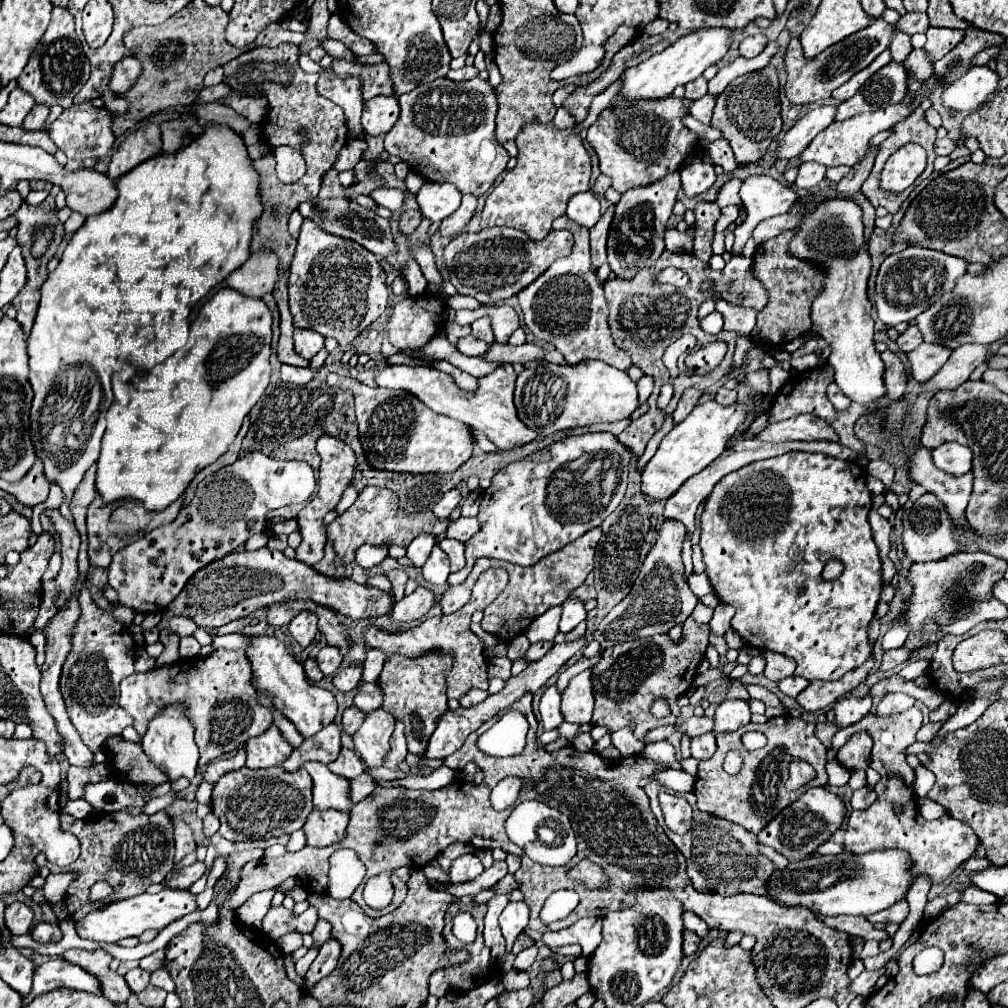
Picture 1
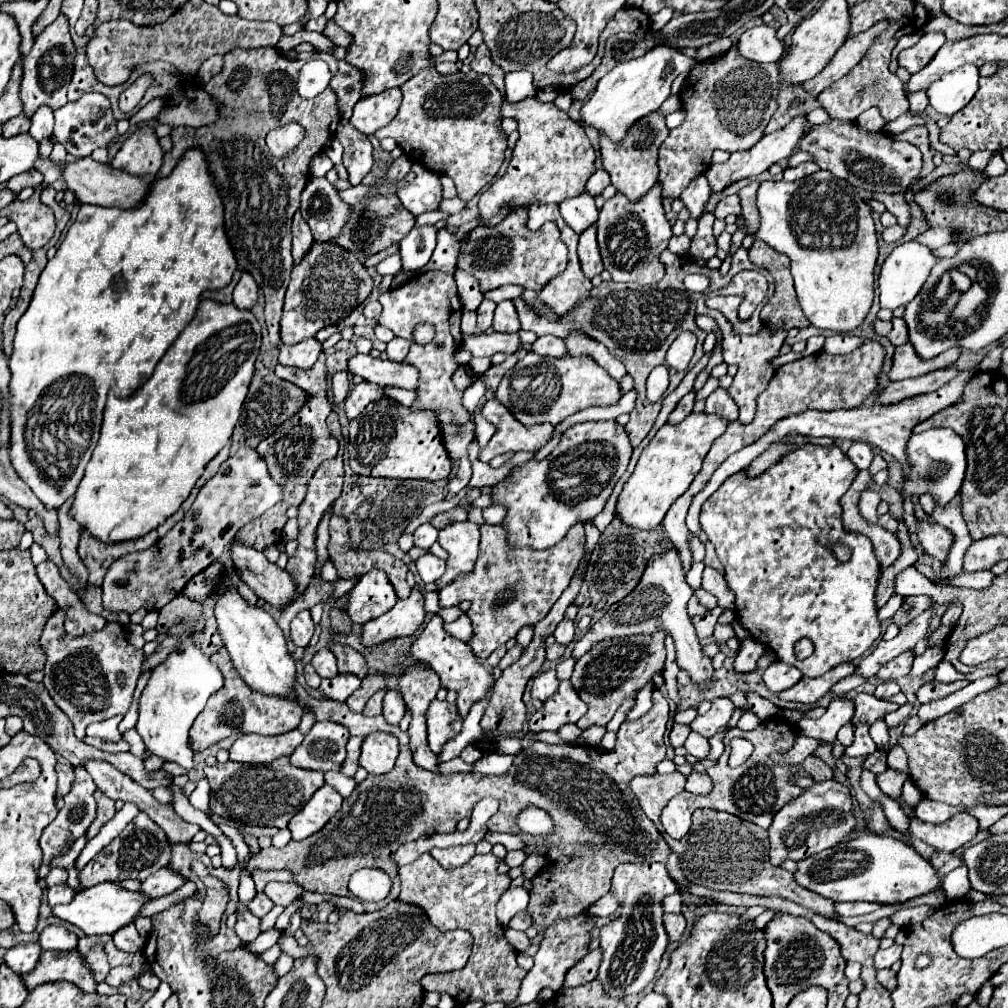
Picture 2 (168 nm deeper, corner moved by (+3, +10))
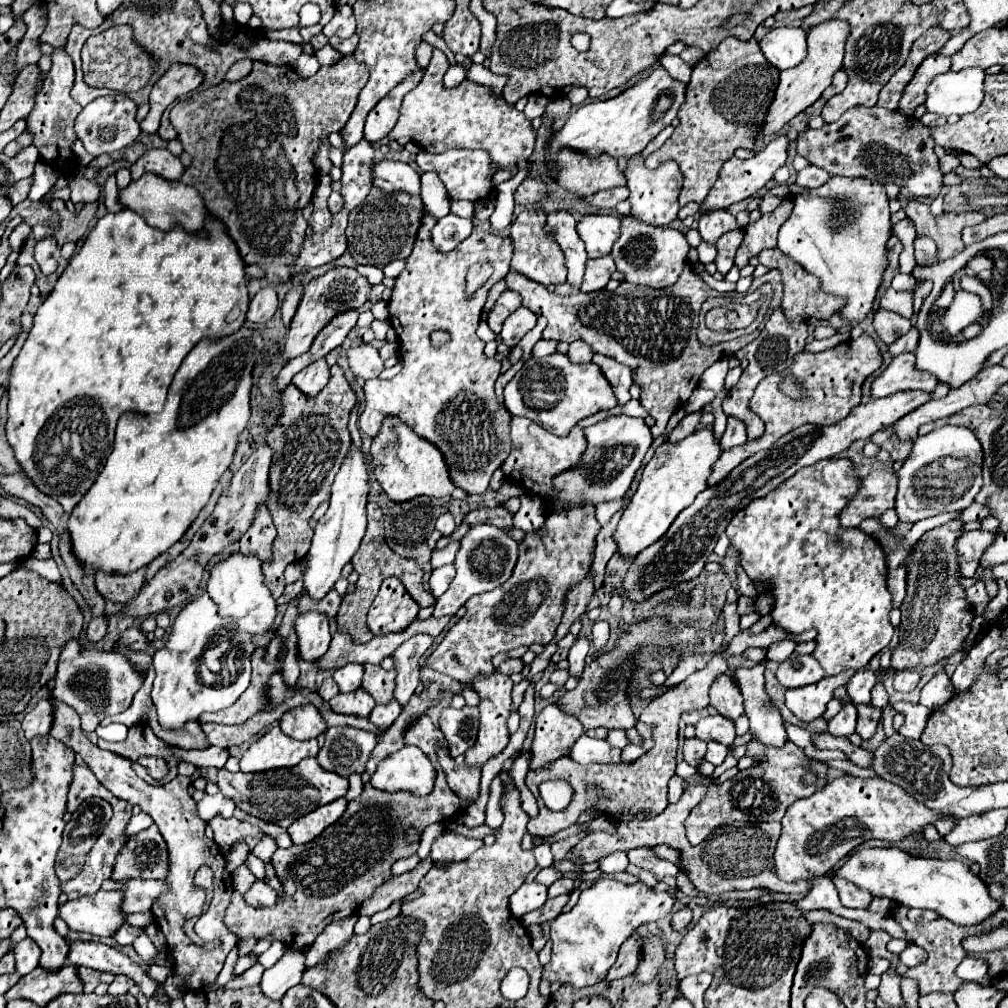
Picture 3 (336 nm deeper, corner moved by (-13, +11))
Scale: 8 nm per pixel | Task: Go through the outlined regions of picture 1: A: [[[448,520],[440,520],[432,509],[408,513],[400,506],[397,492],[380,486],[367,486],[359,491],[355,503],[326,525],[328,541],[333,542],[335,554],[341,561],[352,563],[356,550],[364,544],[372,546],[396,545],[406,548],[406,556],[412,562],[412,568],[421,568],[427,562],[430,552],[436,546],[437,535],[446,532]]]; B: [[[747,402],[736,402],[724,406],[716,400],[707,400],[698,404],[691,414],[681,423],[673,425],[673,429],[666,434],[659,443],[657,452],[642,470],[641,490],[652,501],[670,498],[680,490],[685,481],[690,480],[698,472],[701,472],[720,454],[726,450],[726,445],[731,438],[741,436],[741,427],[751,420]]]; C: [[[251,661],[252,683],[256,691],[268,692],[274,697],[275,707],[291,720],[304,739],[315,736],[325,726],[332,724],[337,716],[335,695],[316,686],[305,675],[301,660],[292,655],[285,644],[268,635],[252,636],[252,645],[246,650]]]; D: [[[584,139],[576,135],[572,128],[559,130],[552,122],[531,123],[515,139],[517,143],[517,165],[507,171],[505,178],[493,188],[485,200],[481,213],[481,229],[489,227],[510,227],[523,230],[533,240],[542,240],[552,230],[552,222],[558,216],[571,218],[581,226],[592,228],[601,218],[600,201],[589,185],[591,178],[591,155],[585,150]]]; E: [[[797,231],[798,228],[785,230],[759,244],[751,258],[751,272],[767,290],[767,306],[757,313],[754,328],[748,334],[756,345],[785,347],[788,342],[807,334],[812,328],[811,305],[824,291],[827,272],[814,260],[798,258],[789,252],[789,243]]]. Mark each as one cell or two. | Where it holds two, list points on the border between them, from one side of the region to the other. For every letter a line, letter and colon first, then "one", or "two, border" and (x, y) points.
A: two, border (435, 537), (431, 533), (421, 533), (406, 548)
B: one
C: one
D: two, border (590, 189), (575, 193), (566, 202), (566, 214)
E: one

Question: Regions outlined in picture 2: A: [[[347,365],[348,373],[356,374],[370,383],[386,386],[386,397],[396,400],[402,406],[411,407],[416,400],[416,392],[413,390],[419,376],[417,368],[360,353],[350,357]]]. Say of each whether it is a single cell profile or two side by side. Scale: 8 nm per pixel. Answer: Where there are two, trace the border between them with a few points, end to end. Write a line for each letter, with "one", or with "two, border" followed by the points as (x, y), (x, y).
A: two, border (386, 386), (395, 385), (412, 391)

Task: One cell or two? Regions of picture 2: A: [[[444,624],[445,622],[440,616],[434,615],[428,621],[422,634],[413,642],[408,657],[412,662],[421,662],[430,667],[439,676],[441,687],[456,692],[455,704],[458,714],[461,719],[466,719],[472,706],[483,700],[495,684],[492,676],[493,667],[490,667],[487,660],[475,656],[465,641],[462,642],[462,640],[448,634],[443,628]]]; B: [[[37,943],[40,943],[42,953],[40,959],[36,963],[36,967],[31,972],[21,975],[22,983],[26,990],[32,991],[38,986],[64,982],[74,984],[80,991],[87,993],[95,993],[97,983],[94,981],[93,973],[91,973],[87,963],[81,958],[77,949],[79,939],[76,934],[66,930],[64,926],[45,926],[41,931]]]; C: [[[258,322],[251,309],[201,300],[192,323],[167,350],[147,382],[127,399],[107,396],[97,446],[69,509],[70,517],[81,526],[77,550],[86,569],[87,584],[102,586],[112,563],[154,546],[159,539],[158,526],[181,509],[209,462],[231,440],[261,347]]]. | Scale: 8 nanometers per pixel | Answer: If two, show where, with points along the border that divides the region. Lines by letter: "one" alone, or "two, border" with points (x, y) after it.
A: one
B: two, border (76, 949), (70, 951), (43, 951)
C: two, border (155, 531), (129, 542), (115, 543), (103, 543), (85, 531), (82, 532)

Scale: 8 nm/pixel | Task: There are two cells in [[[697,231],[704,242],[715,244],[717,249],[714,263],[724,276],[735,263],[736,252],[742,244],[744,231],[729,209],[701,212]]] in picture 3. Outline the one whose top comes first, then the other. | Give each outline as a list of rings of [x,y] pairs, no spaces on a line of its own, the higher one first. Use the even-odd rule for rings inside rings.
[[[729,209],[703,211],[701,214],[696,228],[704,242],[715,244],[721,235],[741,230]]]
[[[729,231],[727,234],[721,235],[718,242],[715,243],[717,254],[714,263],[716,263],[718,272],[724,276],[735,263],[736,252],[742,244],[743,236],[744,231]]]

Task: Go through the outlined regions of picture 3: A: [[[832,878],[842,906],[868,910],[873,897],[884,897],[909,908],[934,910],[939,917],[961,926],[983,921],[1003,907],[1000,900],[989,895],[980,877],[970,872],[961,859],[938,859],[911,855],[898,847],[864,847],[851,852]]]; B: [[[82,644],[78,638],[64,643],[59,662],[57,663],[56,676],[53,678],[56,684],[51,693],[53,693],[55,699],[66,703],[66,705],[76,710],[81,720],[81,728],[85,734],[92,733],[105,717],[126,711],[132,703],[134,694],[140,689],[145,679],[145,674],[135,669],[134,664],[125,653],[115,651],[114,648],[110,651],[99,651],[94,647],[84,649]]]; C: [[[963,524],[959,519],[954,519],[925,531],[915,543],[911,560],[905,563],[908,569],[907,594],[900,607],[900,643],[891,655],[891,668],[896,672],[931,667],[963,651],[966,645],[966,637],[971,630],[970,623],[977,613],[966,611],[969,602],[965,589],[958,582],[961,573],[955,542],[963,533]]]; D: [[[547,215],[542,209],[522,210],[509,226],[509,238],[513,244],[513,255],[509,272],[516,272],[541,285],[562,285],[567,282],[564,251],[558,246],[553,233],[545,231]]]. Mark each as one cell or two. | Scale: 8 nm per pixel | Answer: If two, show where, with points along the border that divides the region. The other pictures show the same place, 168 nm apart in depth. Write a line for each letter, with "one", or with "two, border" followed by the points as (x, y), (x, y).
A: two, border (833, 878), (838, 877), (851, 882), (857, 888), (868, 891), (873, 896)
B: one
C: one
D: one

